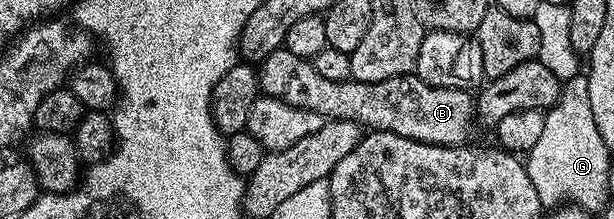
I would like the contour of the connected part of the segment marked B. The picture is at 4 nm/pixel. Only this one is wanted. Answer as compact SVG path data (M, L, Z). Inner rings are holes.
M285 48L269 54L260 64L258 84L261 93L268 98L275 98L289 106L304 108L308 112L316 112L323 120L336 118L356 122L371 131L387 130L396 136L404 136L408 140L416 140L424 144L437 146L465 146L471 141L470 133L476 127L476 98L469 90L460 88L440 88L430 86L418 78L417 73L392 76L388 80L375 82L336 82L327 80L316 72L313 61L296 56Z

